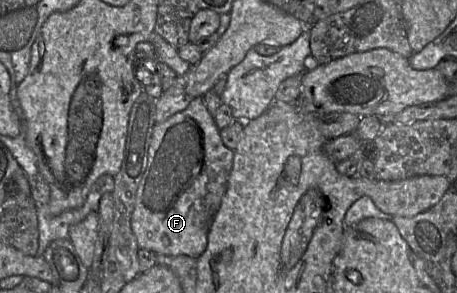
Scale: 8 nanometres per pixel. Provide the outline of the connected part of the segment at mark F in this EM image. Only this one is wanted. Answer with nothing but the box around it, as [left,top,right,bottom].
[131,97,234,257]

